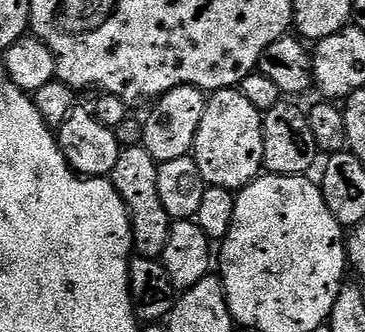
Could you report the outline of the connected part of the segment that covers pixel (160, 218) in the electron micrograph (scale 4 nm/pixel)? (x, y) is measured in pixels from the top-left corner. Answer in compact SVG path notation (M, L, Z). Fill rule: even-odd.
M141 147L123 148L120 159L116 159L116 167L112 180L116 191L124 199L126 209L130 213L130 229L134 233L133 252L140 257L161 258L164 247L168 247L168 235L172 219L168 211L164 211L164 203L160 203L160 187L156 187L159 162L154 156Z

